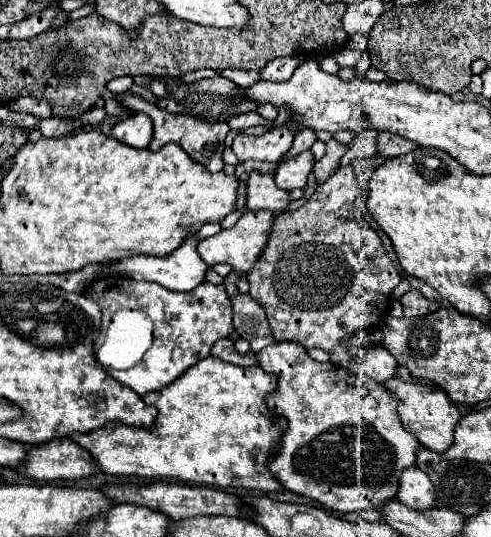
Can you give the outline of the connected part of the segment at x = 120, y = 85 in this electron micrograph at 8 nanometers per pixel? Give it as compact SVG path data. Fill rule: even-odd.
M117 77L117 79L111 79L107 83L107 89L111 93L127 93L131 85L133 85L133 79L131 77Z

